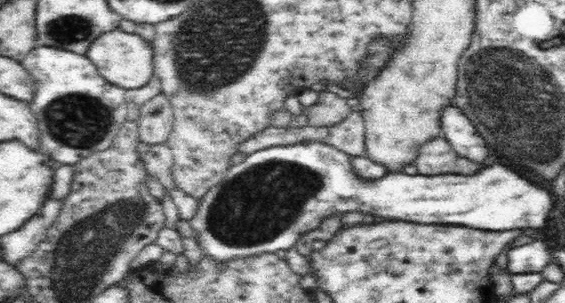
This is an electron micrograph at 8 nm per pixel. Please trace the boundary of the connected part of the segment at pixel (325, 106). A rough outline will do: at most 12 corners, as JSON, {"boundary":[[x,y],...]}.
{"boundary":[[329,90],[302,111],[308,125],[337,125],[353,111],[347,99]]}

